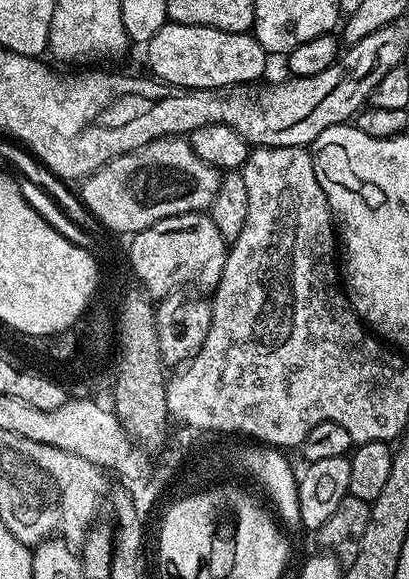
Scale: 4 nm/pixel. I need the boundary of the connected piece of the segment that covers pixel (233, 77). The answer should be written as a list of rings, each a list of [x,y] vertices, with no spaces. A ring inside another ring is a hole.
[[[166,23],[146,43],[145,50],[150,72],[160,82],[180,90],[250,86],[266,71],[269,61],[269,54],[250,32],[230,33],[200,25]]]

